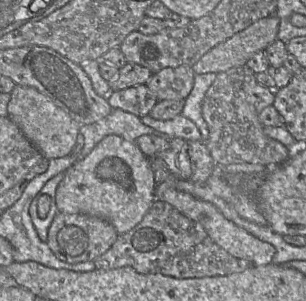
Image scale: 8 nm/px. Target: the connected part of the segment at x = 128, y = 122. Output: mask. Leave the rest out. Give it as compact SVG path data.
M112 109L105 118L80 126L80 133L84 138L84 146L79 154L79 160L86 157L108 135L118 135L127 141L135 142L142 135L159 134L145 125L141 118L121 109Z

